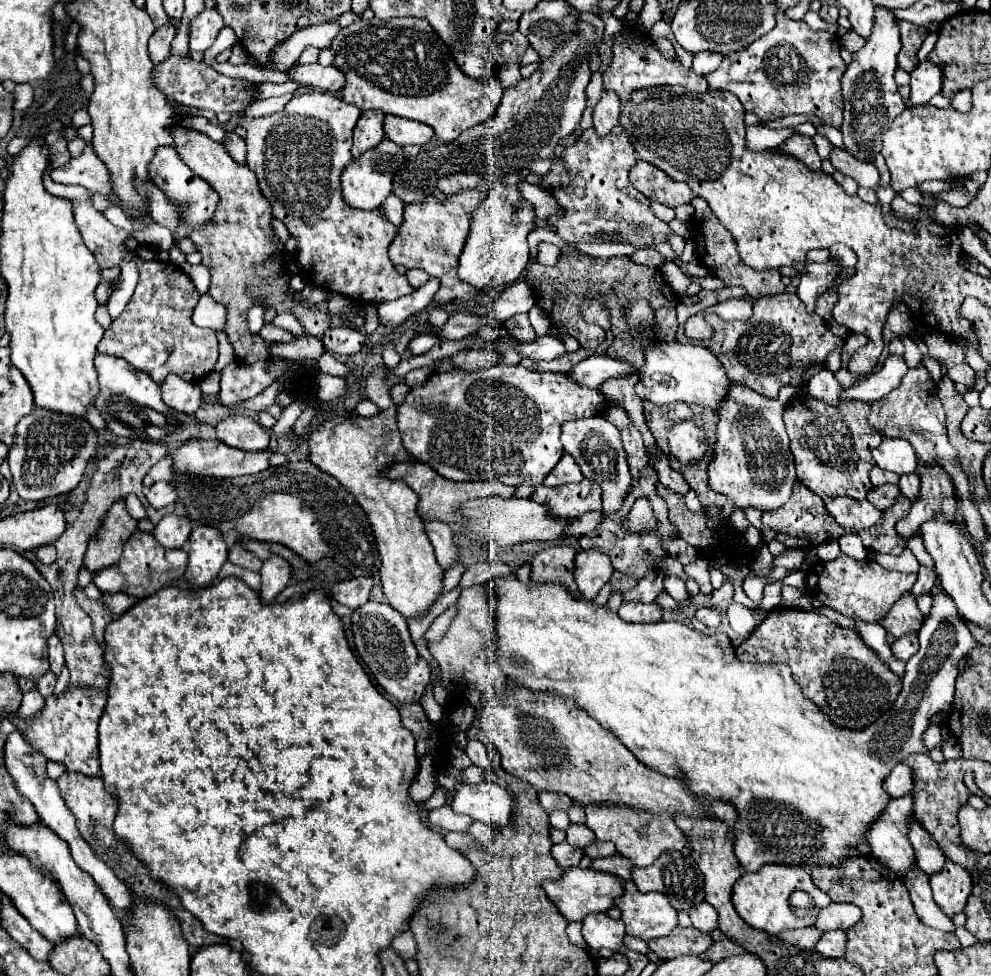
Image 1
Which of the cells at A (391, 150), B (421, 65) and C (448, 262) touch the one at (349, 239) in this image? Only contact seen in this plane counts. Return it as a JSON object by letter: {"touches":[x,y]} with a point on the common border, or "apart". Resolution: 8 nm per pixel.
{"A":{"touches":[344,198]},"B":{"touches":[352,103]},"C":{"touches":[390,246]}}

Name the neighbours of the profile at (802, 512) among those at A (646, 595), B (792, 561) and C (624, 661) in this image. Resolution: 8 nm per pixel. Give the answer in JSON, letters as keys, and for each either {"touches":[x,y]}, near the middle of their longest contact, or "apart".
{"A":"apart","B":{"touches":[798,547]},"C":"apart"}

